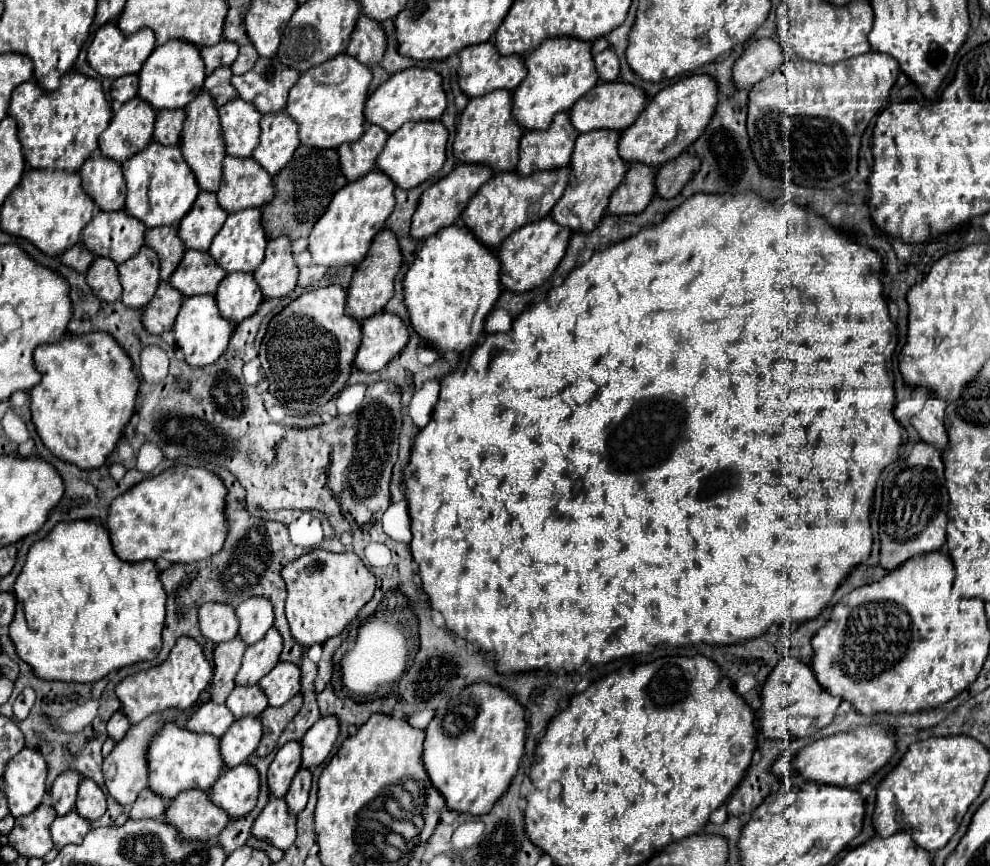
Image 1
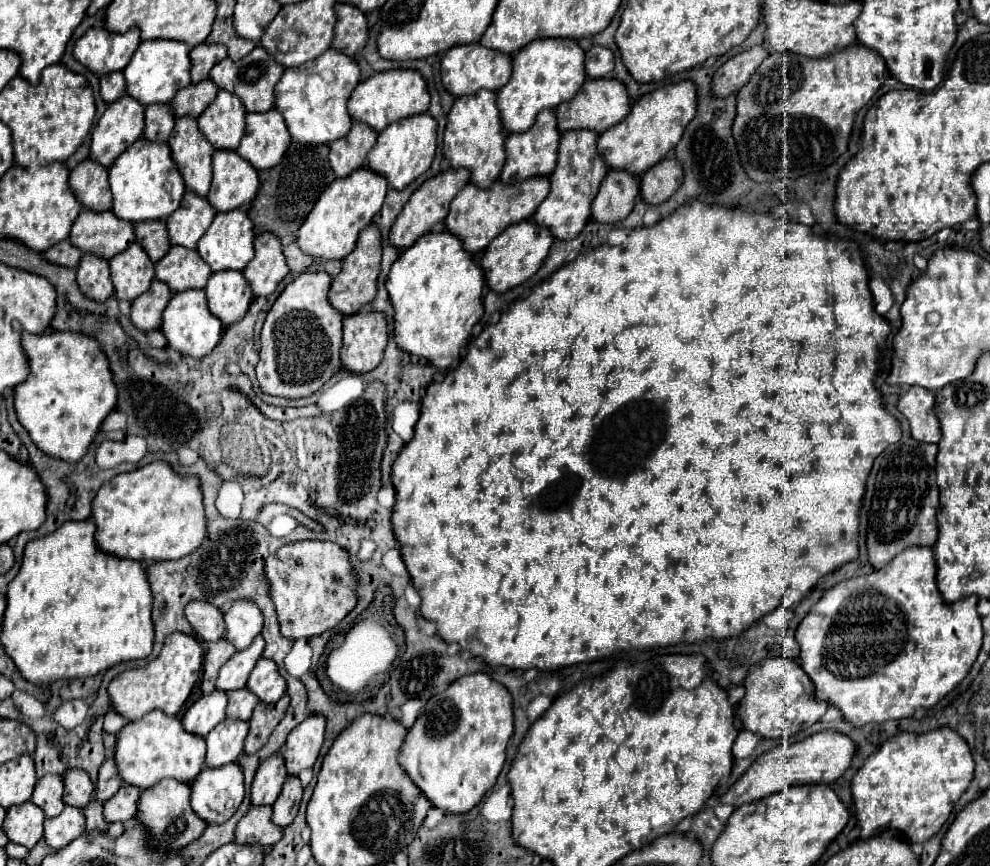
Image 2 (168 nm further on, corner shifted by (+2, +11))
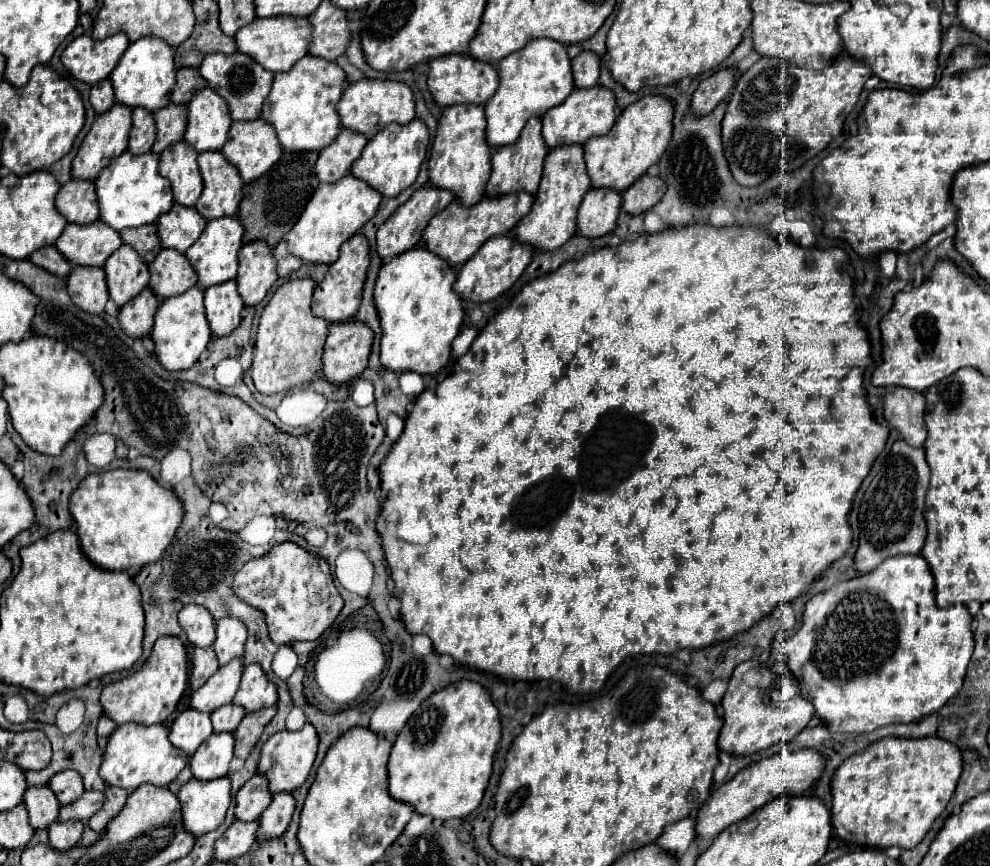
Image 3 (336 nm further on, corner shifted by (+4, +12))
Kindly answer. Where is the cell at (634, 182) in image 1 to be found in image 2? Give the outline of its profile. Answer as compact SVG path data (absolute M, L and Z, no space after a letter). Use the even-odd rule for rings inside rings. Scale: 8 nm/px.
M607 172L591 204L591 218L601 224L615 224L627 218L639 196L639 182L629 172Z

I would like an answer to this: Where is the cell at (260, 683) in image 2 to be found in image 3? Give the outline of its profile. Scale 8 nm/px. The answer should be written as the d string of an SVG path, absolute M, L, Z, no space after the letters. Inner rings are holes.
M247 665L233 703L245 707L245 711L251 713L275 705L275 701L277 701L275 685L267 679L267 675L259 669L259 665Z

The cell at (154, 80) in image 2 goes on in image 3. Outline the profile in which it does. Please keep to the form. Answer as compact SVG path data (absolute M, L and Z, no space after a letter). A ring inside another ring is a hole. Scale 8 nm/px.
M145 37L145 39L133 41L111 73L115 99L117 103L129 105L129 107L145 107L149 111L159 111L171 103L175 73L177 73L175 53L163 39Z

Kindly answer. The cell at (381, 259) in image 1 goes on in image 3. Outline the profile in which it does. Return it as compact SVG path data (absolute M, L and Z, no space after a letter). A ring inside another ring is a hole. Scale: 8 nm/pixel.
M357 233L355 237L345 241L341 245L339 259L329 267L325 279L315 289L313 313L331 321L331 323L351 319L359 309L359 293L363 293L363 279L367 277L369 263L371 263L369 241L367 241L367 237L363 237L363 233Z

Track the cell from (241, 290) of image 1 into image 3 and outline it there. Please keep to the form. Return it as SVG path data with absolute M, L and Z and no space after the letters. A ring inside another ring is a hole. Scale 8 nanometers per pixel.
M235 281L211 285L205 289L205 313L211 333L217 337L229 335L241 323L243 299L239 297Z

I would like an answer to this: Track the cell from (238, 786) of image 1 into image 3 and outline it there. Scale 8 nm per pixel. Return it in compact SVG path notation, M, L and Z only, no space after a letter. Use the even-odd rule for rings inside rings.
M189 779L177 793L183 809L183 823L195 837L217 829L231 805L231 779L213 781Z

